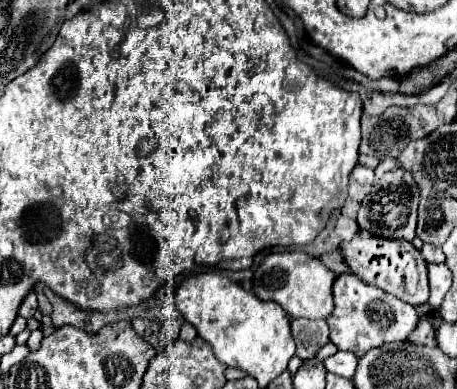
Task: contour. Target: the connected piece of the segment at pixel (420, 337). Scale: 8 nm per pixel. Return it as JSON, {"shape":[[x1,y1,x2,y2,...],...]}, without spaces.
{"shape":[[421,319,419,325,415,327,415,331,409,335,409,341,411,343,417,343,417,345,435,345,435,329,433,325,427,321,427,319]]}

